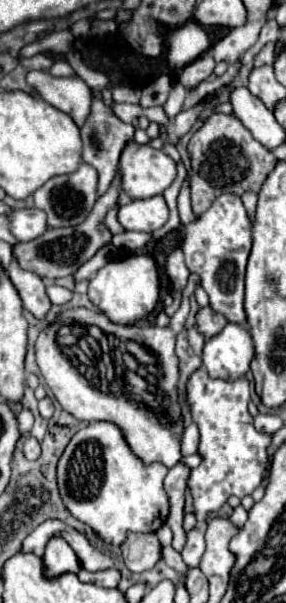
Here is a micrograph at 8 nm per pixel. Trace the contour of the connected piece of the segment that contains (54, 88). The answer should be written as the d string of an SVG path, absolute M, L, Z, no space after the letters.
M31 70L25 80L45 102L69 114L77 126L83 126L91 110L91 88L77 74L69 78L55 78L49 72Z

